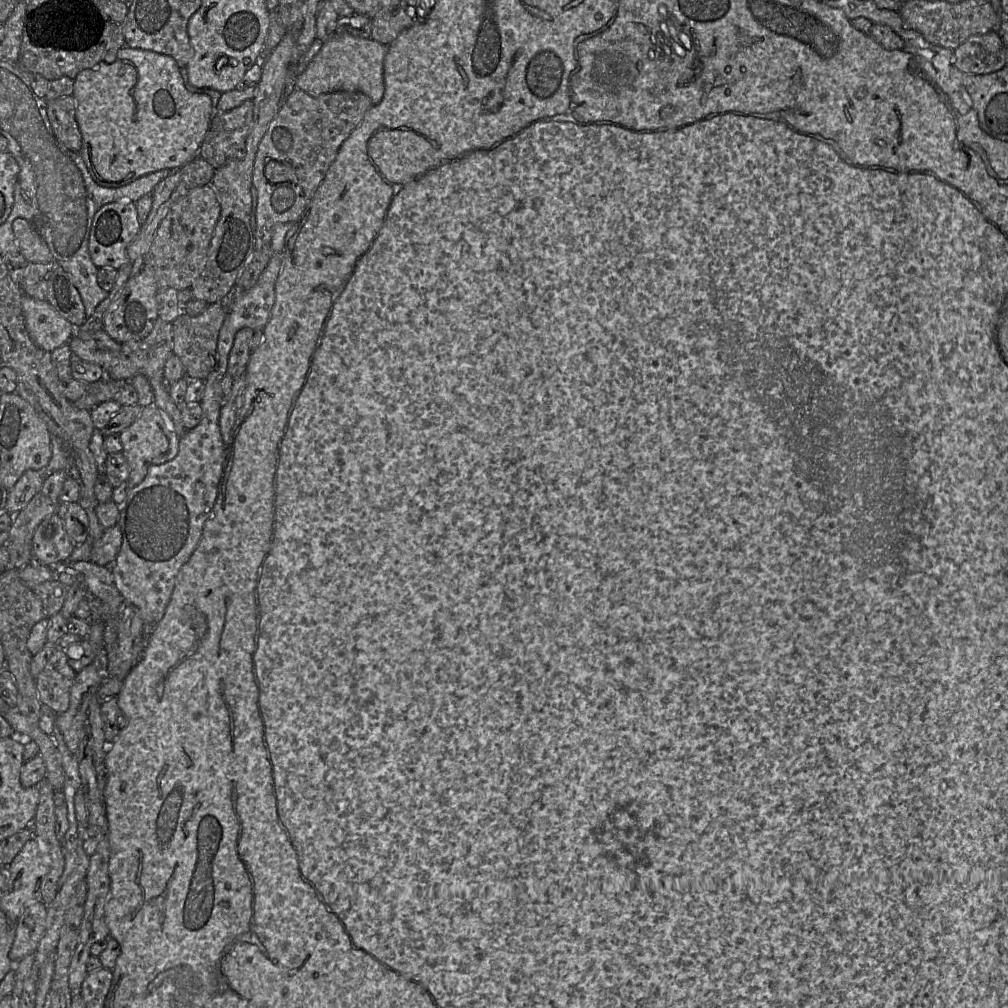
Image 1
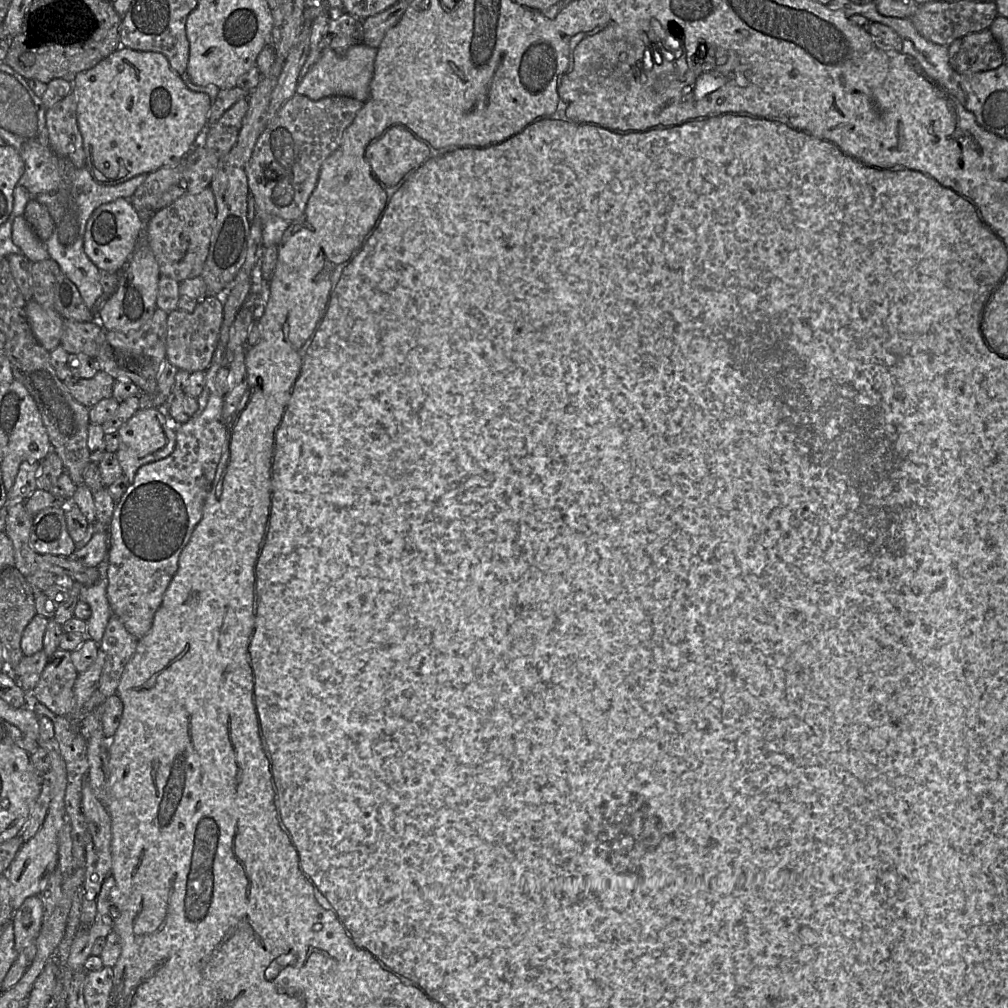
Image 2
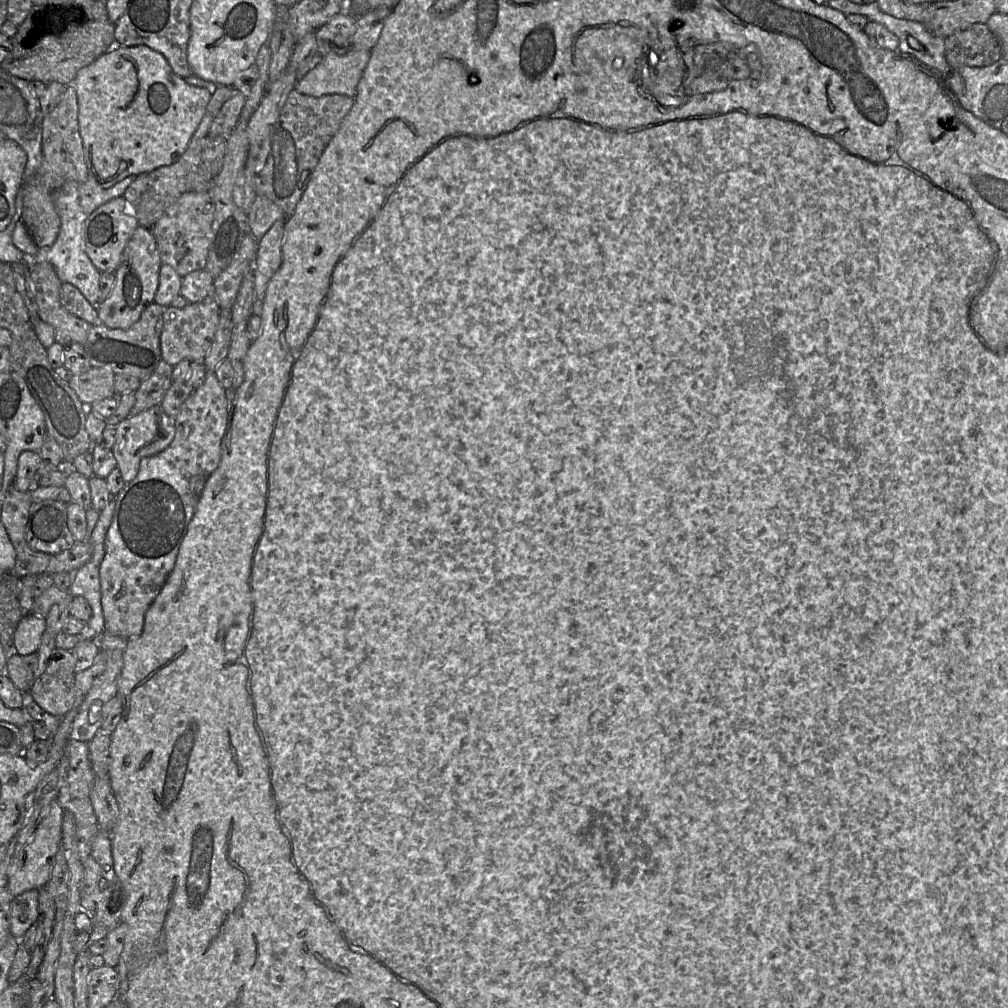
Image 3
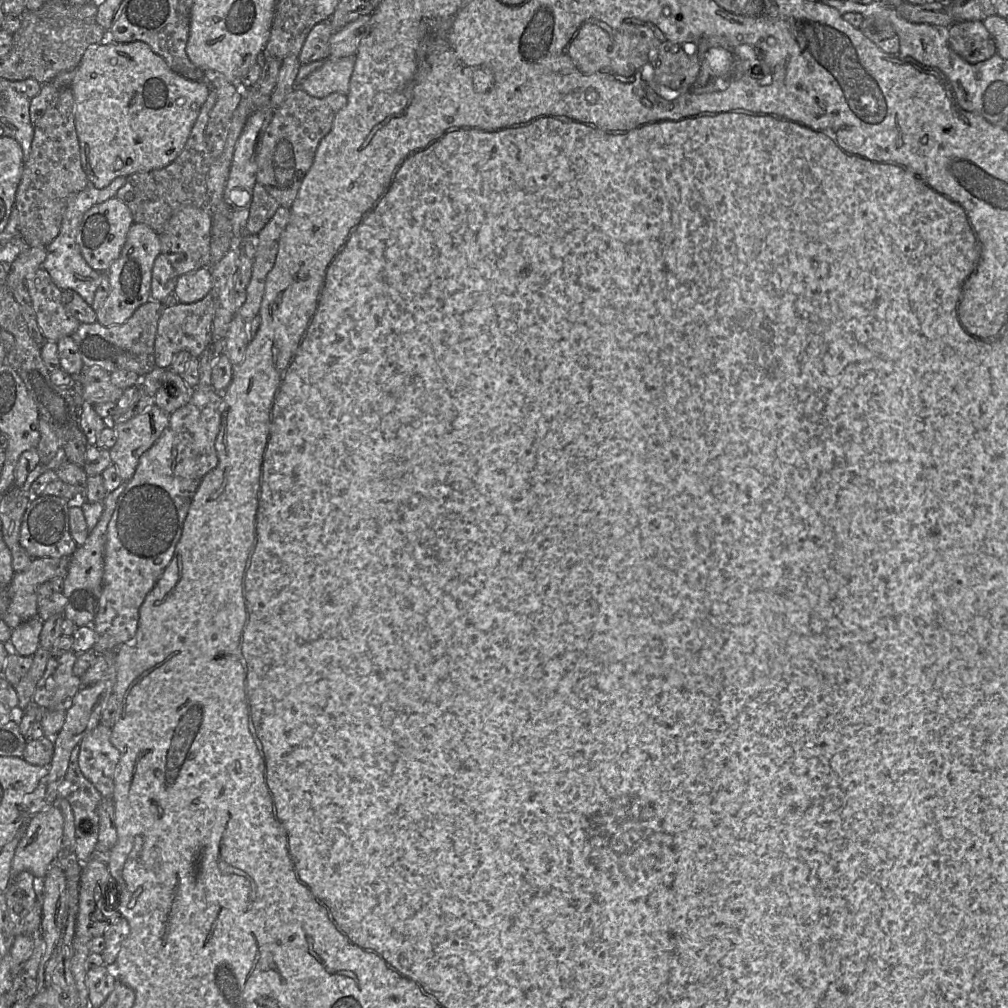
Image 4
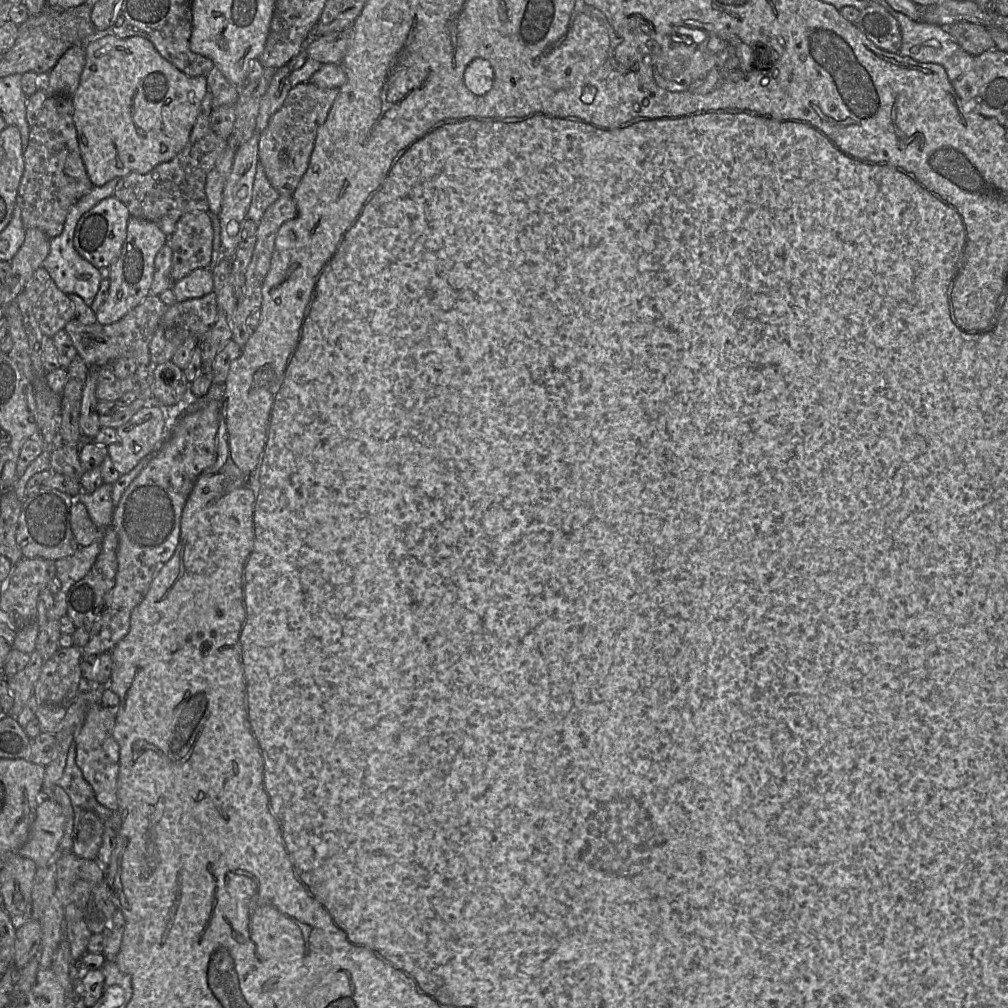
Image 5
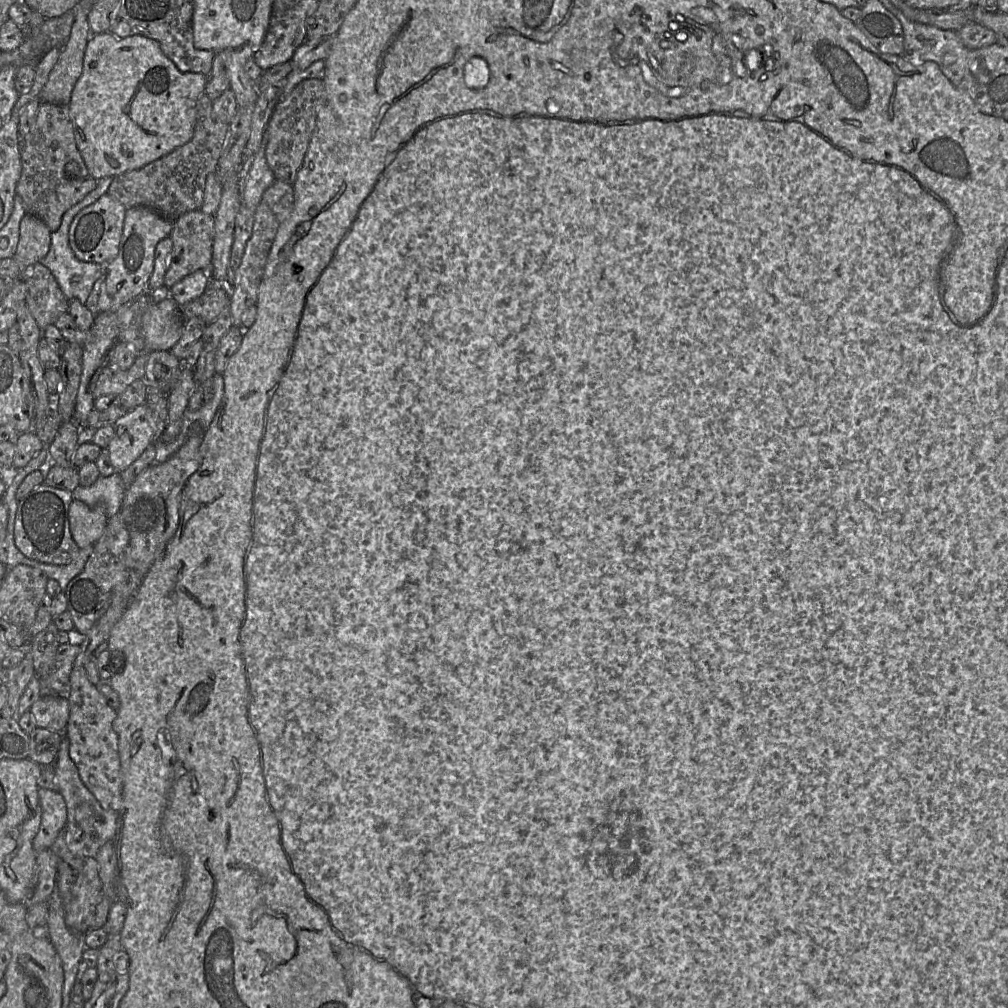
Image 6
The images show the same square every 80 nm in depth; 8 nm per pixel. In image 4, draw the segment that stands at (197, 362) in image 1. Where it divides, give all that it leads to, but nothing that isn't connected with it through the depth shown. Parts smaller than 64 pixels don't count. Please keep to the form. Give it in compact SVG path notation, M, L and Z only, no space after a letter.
M210 293L195 303L178 303L174 306L164 307L158 322L154 344L156 367L170 368L174 357L181 351L187 351L192 357L200 358L212 342L214 315L215 306Z

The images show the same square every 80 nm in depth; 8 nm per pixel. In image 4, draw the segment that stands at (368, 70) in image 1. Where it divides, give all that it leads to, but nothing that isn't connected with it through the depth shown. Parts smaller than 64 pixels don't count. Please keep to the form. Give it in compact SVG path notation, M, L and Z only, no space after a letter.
M355 56L326 59L321 67L311 72L299 87L313 97L326 97L332 93L347 96Z

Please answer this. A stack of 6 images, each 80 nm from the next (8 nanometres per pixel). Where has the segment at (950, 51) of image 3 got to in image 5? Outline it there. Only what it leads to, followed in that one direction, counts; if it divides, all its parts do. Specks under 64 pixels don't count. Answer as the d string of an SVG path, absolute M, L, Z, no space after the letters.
M958 22L947 27L952 38L969 54L977 56L996 48L988 29L980 24Z

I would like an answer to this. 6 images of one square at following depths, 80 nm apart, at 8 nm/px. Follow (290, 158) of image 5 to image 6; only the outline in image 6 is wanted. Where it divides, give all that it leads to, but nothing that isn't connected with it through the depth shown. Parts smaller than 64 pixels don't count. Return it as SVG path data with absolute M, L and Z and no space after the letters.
M304 79L299 82L294 89L283 96L273 111L266 130L265 156L275 180L285 181L293 184L297 173L303 164L310 140L316 127L317 116L326 100L326 92L322 79Z

